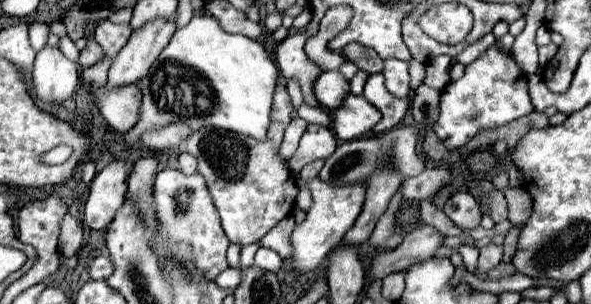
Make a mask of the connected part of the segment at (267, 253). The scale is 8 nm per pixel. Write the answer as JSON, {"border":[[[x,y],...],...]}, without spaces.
{"border":[[[260,248],[258,252],[256,252],[256,266],[258,268],[262,268],[262,270],[268,270],[268,272],[280,272],[280,268],[282,268],[282,258],[274,252],[274,250],[270,250],[270,248]]]}

